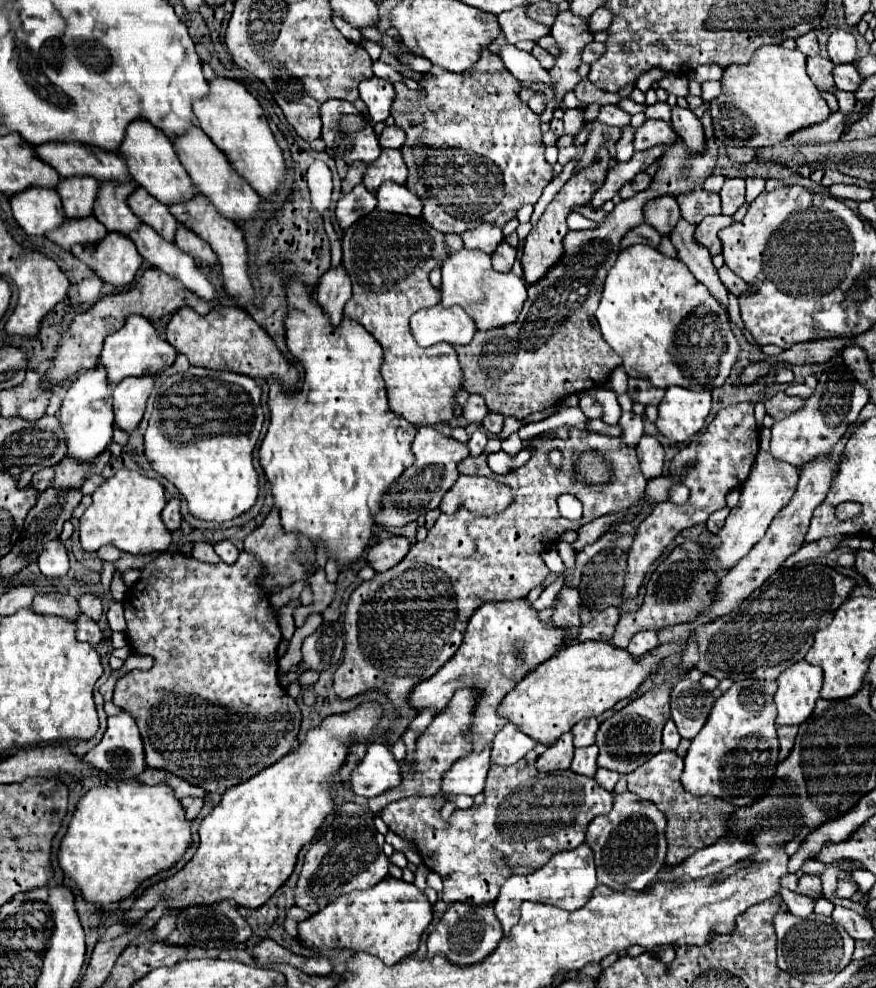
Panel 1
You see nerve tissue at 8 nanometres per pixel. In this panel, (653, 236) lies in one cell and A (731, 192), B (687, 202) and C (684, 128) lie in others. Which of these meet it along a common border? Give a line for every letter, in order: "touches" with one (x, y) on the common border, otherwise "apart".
A: apart
B: apart
C: apart

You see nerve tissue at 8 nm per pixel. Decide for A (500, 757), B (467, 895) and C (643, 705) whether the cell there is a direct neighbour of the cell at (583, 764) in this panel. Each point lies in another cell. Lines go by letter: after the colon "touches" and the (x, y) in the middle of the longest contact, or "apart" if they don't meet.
A: apart
B: touches (580, 774)
C: touches (598, 754)

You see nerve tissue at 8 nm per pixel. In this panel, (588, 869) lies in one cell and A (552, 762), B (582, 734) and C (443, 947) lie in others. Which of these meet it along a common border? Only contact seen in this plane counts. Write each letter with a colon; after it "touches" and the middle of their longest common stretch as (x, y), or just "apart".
A: apart
B: apart
C: touches (498, 919)

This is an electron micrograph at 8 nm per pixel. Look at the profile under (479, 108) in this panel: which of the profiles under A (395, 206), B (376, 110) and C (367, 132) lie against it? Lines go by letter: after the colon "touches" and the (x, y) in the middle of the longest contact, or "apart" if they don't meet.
A: touches (410, 190)
B: touches (393, 99)
C: apart

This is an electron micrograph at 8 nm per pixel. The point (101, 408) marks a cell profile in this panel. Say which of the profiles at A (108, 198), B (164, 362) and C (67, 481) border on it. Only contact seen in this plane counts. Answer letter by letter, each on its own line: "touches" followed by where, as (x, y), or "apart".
A: apart
B: touches (105, 375)
C: touches (86, 462)

